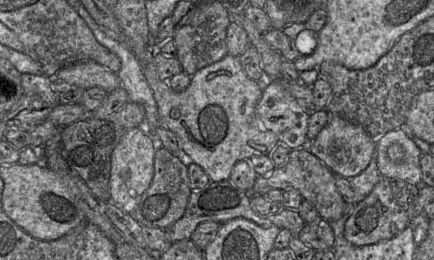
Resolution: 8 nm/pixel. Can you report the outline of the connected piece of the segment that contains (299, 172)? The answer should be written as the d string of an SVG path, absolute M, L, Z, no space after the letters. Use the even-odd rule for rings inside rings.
M307 146L294 149L289 154L287 162L275 167L270 174L258 176L250 191L250 196L262 196L271 189L287 190L295 189L304 200L310 202L318 211L320 217L327 222L340 219L350 205L347 205L335 184L335 174L326 167L315 155L307 150Z

